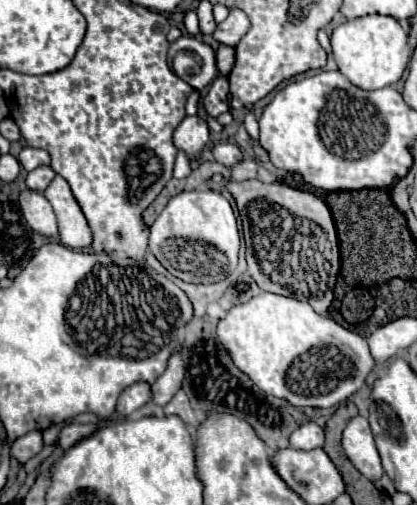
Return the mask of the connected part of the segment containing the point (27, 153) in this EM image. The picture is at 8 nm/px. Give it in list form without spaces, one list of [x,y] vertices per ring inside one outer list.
[[[22,148],[18,154],[18,162],[30,172],[40,164],[50,164],[50,154],[40,148]]]

